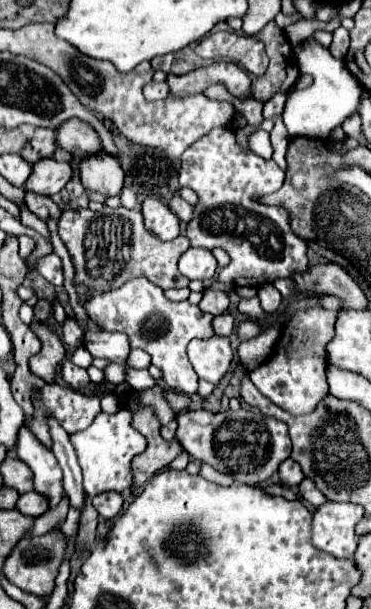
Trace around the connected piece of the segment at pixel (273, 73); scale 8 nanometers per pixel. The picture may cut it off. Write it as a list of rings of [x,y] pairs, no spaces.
[[[274,22],[266,24],[262,32],[256,34],[266,44],[266,54],[270,58],[270,66],[262,76],[252,74],[252,92],[256,100],[270,100],[280,90],[290,90],[298,78],[296,54],[284,34]]]

